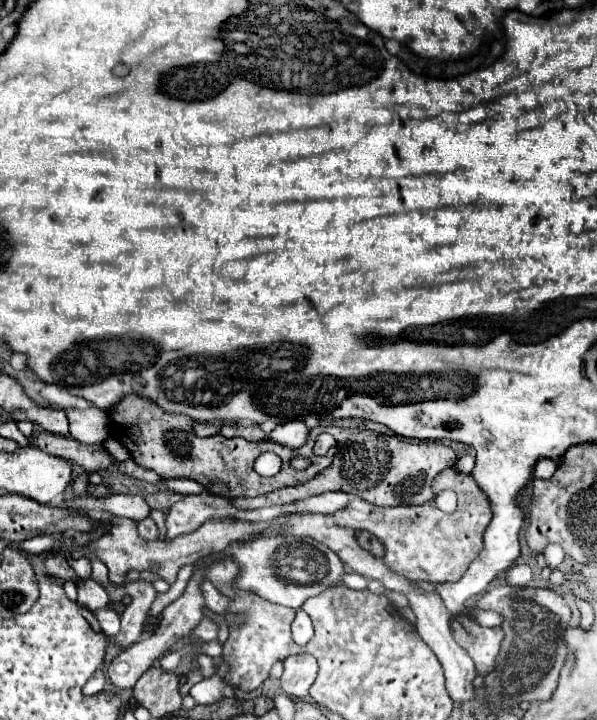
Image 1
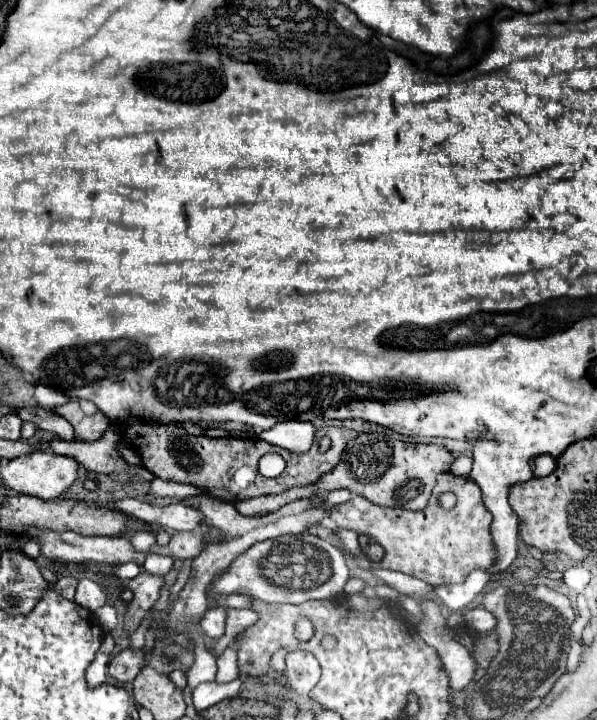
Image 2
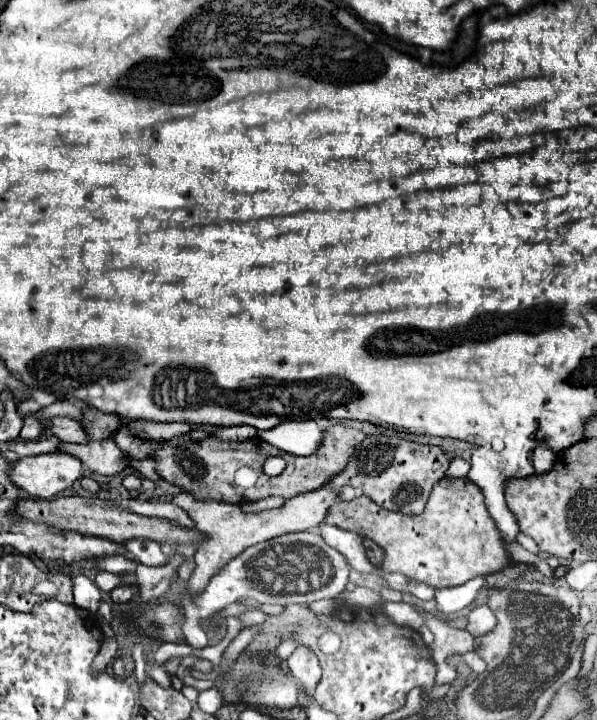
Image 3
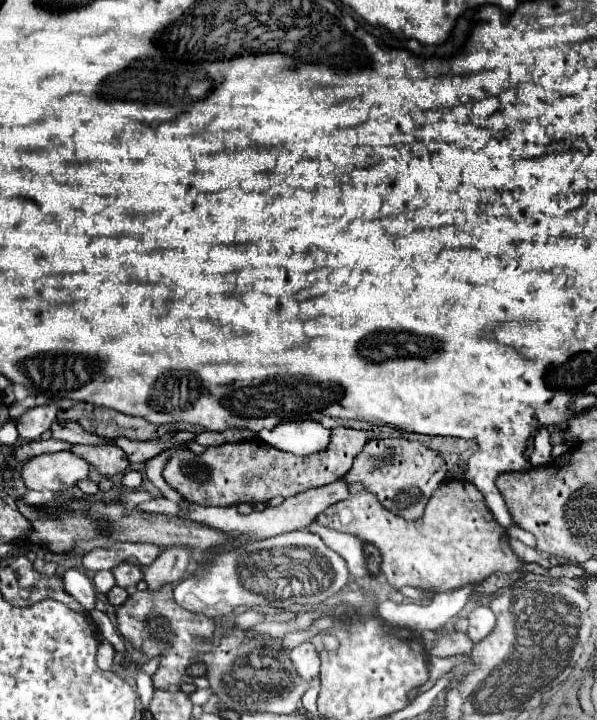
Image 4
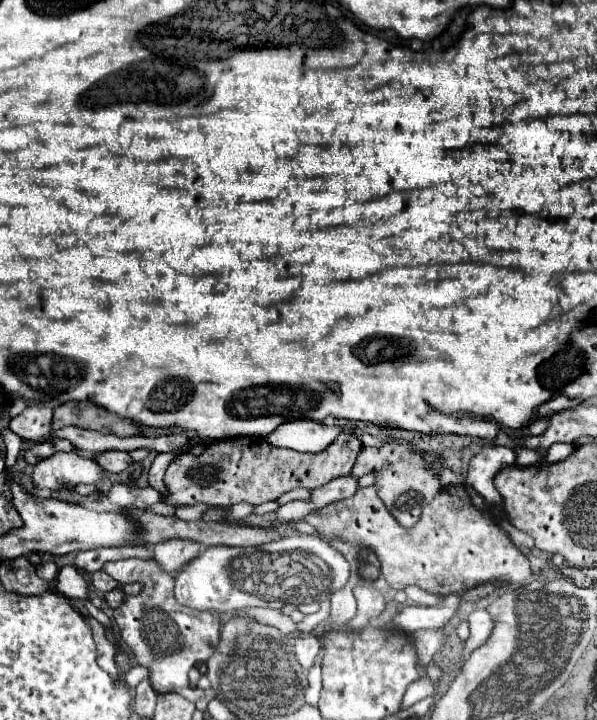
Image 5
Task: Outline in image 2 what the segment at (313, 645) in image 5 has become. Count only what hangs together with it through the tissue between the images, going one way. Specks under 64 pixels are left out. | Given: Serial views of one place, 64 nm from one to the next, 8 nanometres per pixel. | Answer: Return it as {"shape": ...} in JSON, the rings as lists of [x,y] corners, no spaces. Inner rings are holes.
{"shape":[[[294,650],[286,656],[284,676],[286,676],[286,684],[296,694],[306,696],[312,690],[312,686],[316,686],[316,682],[320,678],[320,664],[316,662],[314,654]]]}

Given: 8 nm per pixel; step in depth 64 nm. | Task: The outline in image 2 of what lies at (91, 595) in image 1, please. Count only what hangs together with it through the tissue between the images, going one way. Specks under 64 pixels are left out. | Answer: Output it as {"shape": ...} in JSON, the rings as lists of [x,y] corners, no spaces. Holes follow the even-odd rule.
{"shape":[[[82,578],[78,582],[78,588],[76,588],[76,602],[92,612],[96,612],[100,606],[106,604],[106,594],[102,590],[100,584],[88,580],[88,578]]]}

